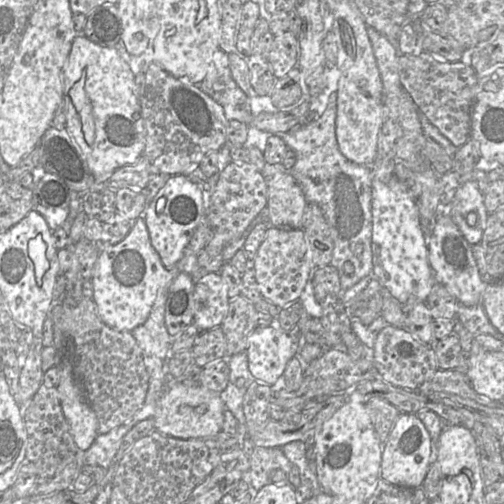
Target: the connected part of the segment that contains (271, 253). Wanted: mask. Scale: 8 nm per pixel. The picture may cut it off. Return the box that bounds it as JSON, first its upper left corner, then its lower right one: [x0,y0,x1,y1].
[253,227,312,309]

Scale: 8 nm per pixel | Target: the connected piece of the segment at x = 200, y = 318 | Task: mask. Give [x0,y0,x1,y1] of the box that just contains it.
[193,274,230,331]

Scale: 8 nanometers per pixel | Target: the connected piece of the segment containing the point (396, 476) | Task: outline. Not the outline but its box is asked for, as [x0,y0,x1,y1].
[381,413,432,488]

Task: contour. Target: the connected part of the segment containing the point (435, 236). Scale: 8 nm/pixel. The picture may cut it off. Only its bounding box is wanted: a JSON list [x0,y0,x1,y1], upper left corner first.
[427,214,487,306]

